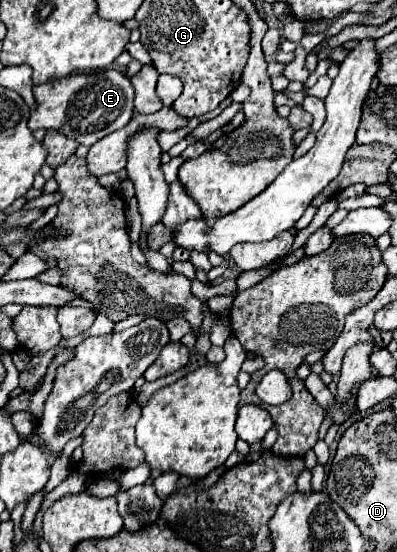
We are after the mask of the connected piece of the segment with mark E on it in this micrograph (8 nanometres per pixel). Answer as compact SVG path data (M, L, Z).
M105 68L89 74L71 74L51 84L33 86L37 106L31 110L29 128L55 128L79 144L93 146L103 136L123 128L133 116L133 86L129 78L117 68Z

